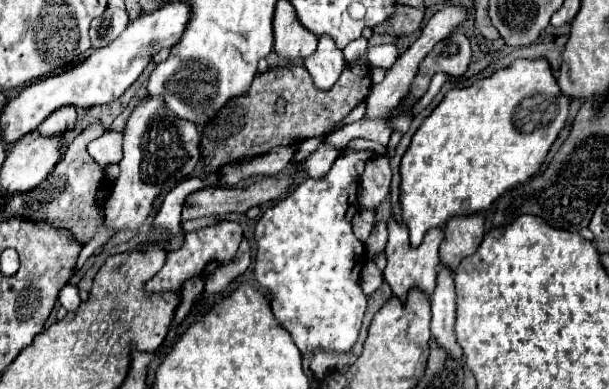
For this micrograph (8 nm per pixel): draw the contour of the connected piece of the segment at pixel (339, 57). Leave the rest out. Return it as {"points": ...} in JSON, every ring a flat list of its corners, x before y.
{"points":[[322,37,318,39,318,49,314,51,314,55,310,55,304,61,304,67,308,69,314,85,326,91,340,77,340,73,346,67,346,61,344,61,342,51,334,47,334,41,330,37]]}

